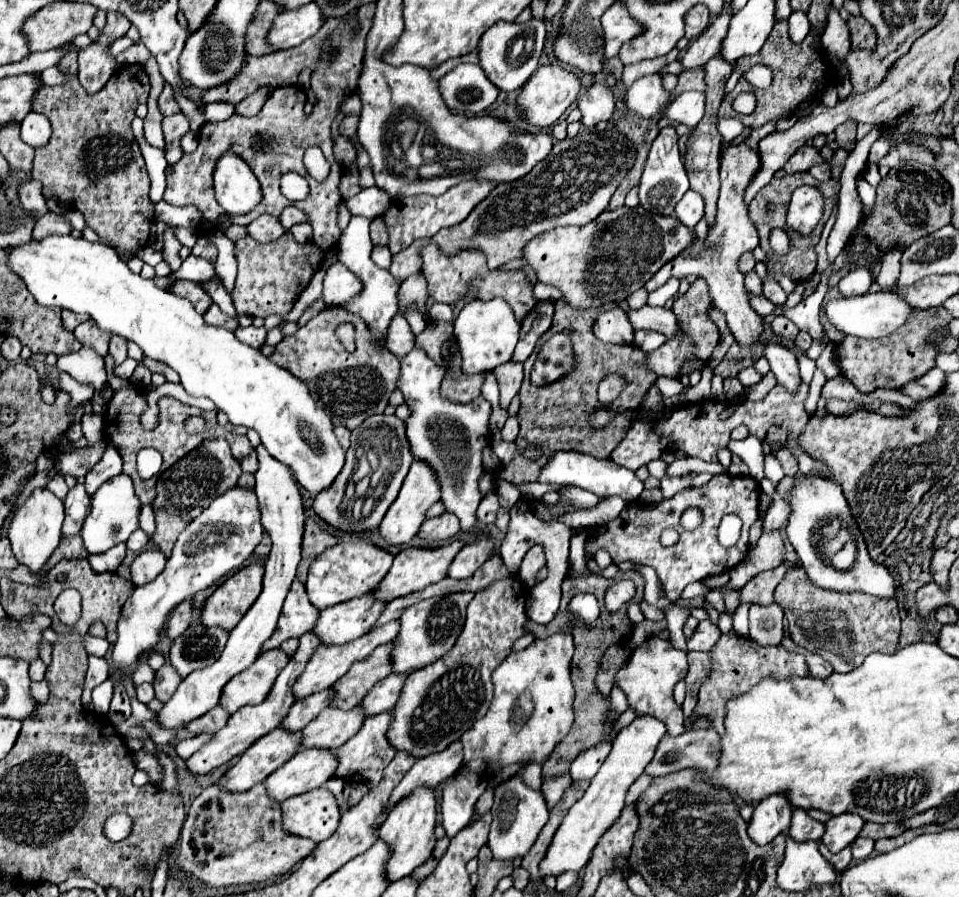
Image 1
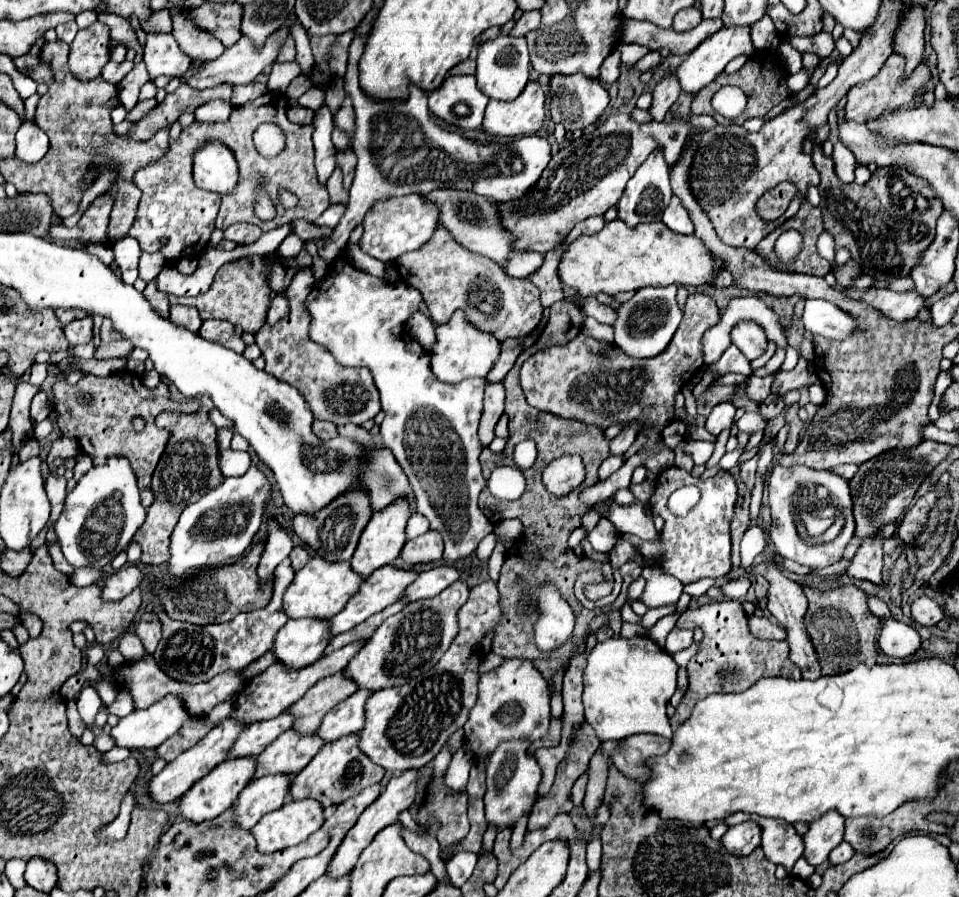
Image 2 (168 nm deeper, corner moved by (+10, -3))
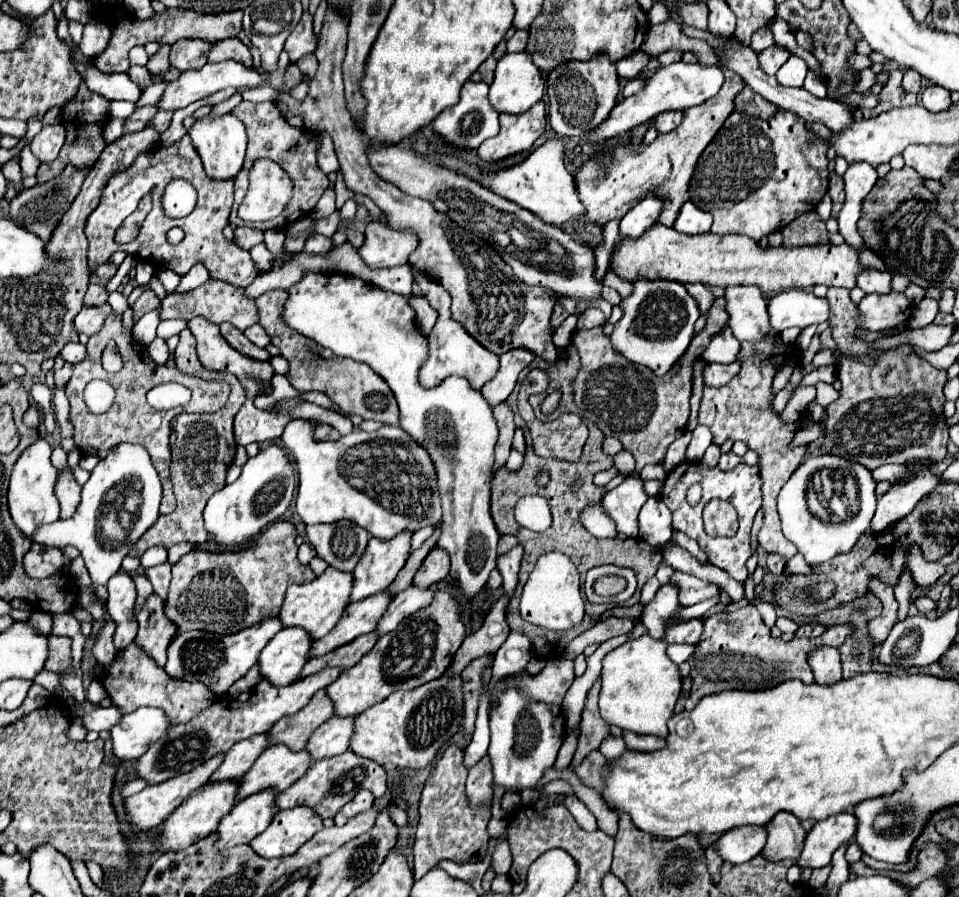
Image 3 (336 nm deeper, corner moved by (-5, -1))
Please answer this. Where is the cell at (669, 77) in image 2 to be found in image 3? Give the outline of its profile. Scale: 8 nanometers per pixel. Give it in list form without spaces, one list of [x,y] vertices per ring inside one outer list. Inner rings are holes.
[[[665,112],[665,114],[659,114],[655,118],[657,134],[667,134],[667,132],[675,130],[677,124],[681,122],[681,118],[683,118],[683,112]]]

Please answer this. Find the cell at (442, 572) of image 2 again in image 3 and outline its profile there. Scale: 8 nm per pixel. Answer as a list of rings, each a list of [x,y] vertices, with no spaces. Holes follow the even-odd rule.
[[[407,588],[403,592],[399,592],[399,596],[395,596],[389,604],[389,608],[385,610],[385,614],[379,618],[377,622],[377,628],[375,628],[375,634],[377,636],[383,636],[391,630],[397,628],[397,624],[411,616],[411,612],[417,612],[419,608],[425,608],[429,602],[431,602],[431,596],[435,594],[433,588],[429,588],[427,592],[423,592],[421,588]]]

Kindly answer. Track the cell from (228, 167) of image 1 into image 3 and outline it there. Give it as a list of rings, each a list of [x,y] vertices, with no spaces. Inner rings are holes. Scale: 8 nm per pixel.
[[[223,114],[223,116],[205,116],[197,120],[189,128],[189,138],[205,166],[205,172],[215,178],[215,180],[227,180],[235,178],[243,166],[245,160],[245,148],[247,148],[247,136],[245,136],[245,126],[243,122],[233,116],[233,114]]]

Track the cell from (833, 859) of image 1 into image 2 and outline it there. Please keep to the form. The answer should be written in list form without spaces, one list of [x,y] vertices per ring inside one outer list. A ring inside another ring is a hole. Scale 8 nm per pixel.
[[[800,856],[798,862],[796,862],[794,868],[792,868],[792,874],[798,876],[798,878],[802,878],[802,880],[808,880],[814,872],[816,872],[816,866],[810,866],[804,856]]]

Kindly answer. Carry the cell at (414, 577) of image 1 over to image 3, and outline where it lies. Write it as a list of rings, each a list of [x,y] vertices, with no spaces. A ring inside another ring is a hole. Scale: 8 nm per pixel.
[[[379,592],[379,596],[371,596],[367,600],[361,600],[359,604],[349,604],[335,628],[327,636],[315,640],[315,644],[311,646],[311,658],[333,652],[339,646],[345,646],[355,638],[369,634],[391,600],[393,598],[387,596],[387,592]]]

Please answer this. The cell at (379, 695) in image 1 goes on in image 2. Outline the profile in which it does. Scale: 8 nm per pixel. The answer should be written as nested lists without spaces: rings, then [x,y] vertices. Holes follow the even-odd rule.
[[[356,690],[350,698],[332,708],[318,728],[318,736],[326,742],[334,742],[346,734],[360,732],[366,722],[366,700],[372,694],[372,690]]]

